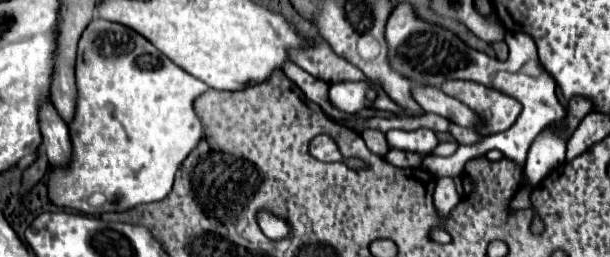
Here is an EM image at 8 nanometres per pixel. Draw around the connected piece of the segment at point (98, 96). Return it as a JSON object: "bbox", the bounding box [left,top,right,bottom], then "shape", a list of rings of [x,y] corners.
{"bbox":[48,18,208,214],"shape":[[[94,18],[78,42],[76,84],[76,116],[70,124],[70,140],[74,146],[72,164],[66,172],[52,168],[48,184],[50,200],[58,206],[76,208],[86,214],[124,212],[138,204],[164,200],[168,192],[172,192],[180,164],[204,138],[204,124],[196,116],[194,100],[204,94],[208,86],[162,56],[162,52],[142,34],[102,18]]]}

